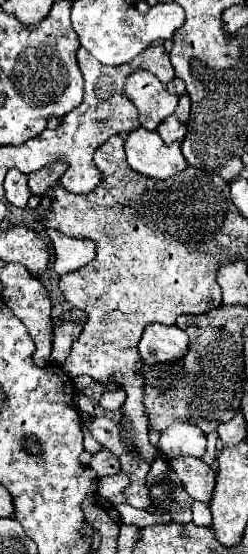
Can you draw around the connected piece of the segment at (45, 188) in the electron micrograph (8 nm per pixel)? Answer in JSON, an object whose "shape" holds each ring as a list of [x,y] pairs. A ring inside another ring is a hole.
{"shape":[[[54,161],[38,171],[32,171],[28,175],[30,193],[36,193],[36,197],[44,197],[54,187],[54,183],[60,181],[60,177],[66,173],[66,169],[68,169],[68,163]]]}

